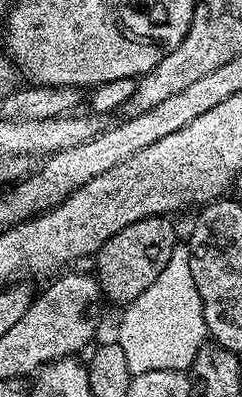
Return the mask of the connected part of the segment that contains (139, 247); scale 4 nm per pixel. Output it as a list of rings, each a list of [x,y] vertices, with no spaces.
[[[169,216],[149,217],[140,219],[124,231],[116,231],[112,239],[108,239],[98,249],[96,260],[98,260],[98,270],[96,276],[98,285],[102,289],[102,296],[107,302],[125,307],[131,305],[156,279],[160,276],[160,271],[168,267],[168,259],[172,259],[172,251],[175,245],[179,244],[180,237],[174,234],[174,225]]]

